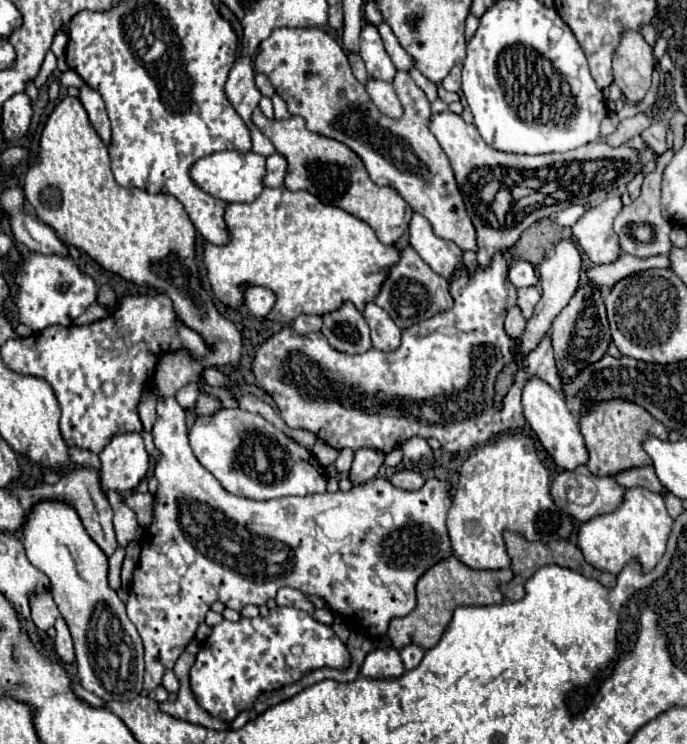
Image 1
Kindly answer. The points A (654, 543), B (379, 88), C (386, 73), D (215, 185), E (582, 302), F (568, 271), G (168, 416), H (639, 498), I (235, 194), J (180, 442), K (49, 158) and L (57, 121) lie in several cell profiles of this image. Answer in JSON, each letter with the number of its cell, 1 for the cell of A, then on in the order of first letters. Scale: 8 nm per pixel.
{"A":1,"B":2,"C":3,"D":4,"E":5,"F":6,"G":7,"H":1,"I":4,"J":7,"K":8,"L":8}

